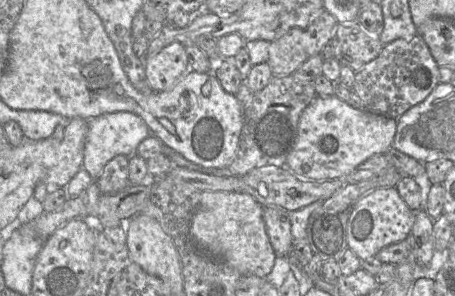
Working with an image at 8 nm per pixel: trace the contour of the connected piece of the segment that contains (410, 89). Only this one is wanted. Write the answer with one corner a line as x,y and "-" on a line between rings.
417,34
411,40
397,39
384,45
377,58
356,71
352,90
361,99
364,110
398,119
422,102
439,83
439,66
424,39

